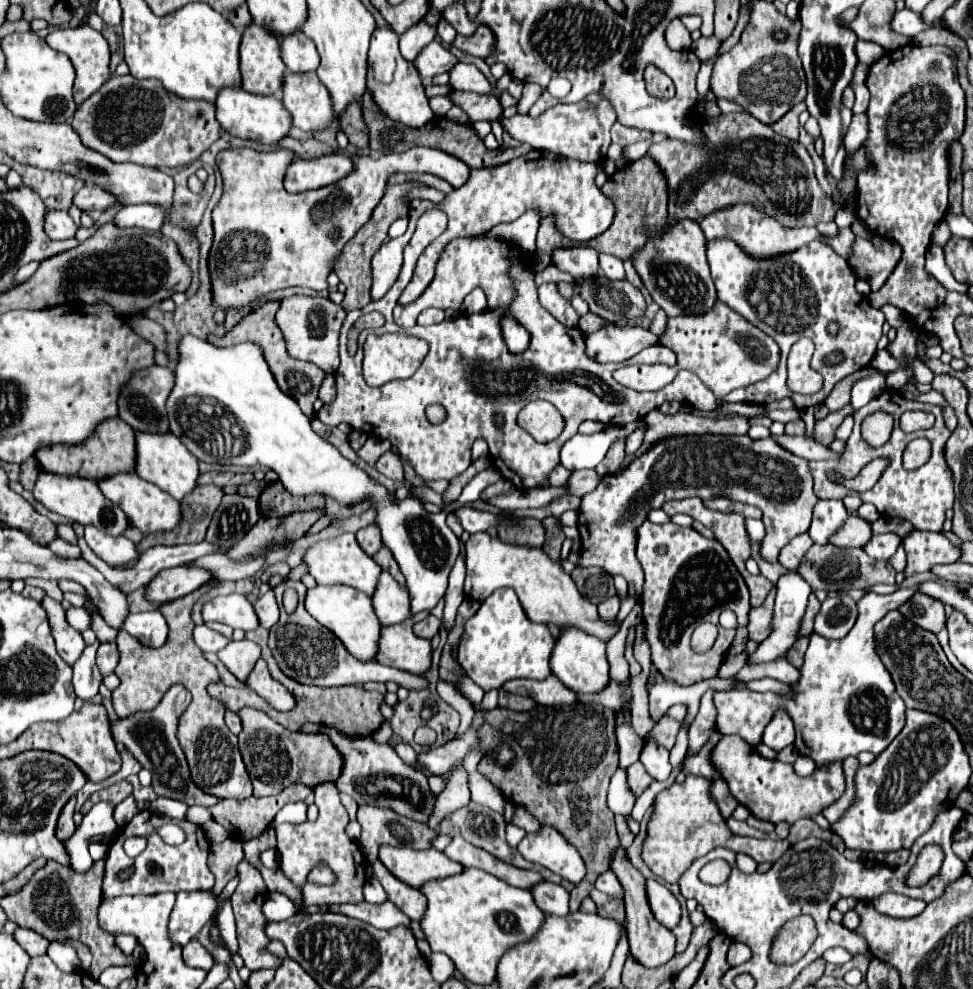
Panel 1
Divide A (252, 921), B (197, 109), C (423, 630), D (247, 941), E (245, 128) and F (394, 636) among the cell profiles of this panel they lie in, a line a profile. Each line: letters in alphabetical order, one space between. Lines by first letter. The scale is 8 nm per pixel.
A D
B
C
E
F

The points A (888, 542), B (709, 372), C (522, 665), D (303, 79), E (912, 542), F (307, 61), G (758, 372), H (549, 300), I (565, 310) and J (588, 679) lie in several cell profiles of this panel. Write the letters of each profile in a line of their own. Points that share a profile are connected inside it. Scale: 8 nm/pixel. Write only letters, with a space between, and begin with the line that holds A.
A
B G
C
D
E
F
H I
J

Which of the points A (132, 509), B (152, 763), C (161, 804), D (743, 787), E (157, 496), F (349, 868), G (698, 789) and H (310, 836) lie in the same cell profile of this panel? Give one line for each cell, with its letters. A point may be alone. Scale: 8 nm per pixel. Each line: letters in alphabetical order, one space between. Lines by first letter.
A E
B
C
D
F H
G

